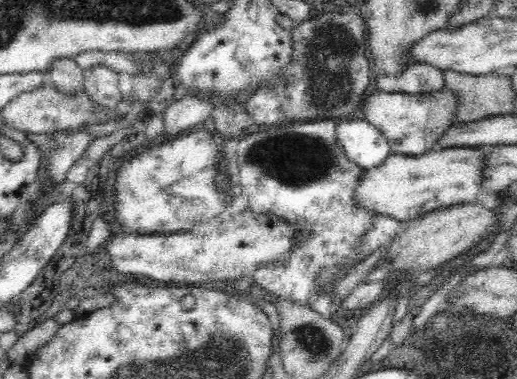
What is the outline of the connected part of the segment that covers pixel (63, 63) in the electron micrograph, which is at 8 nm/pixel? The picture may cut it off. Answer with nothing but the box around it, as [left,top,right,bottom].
[46,58,85,95]

